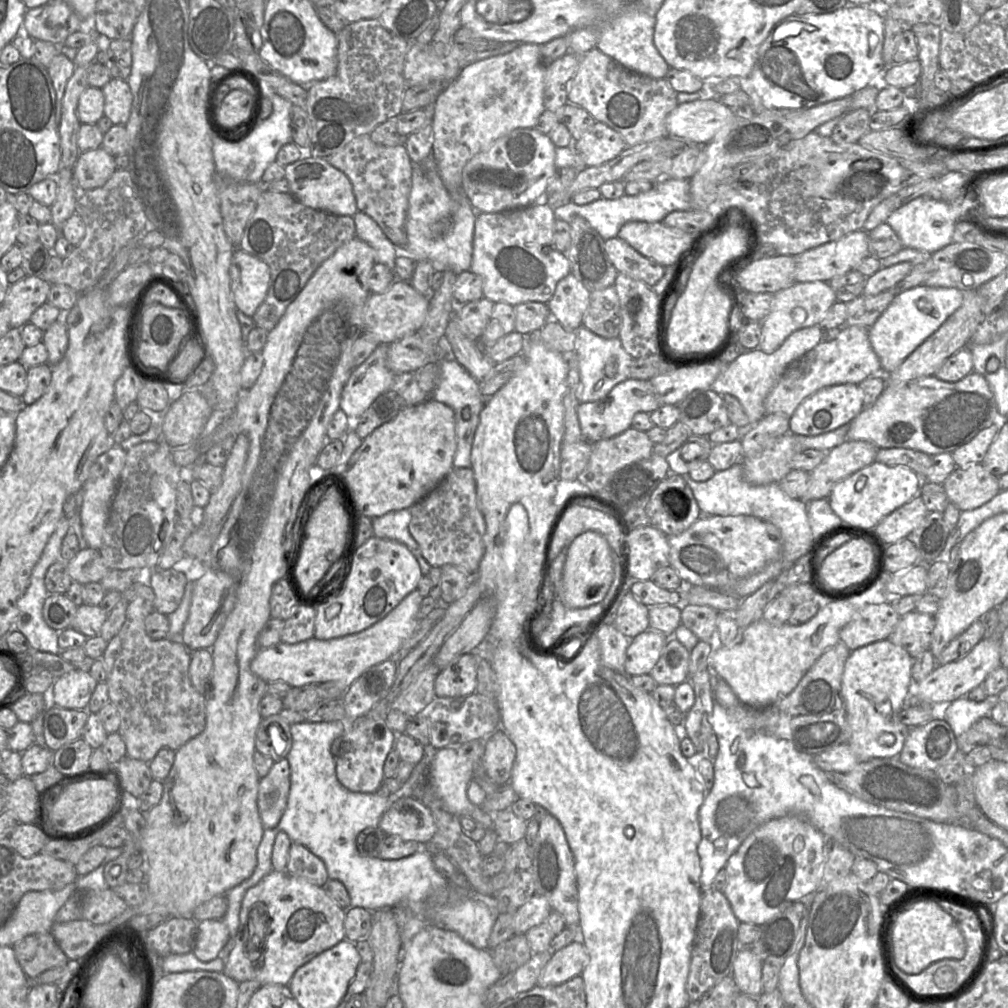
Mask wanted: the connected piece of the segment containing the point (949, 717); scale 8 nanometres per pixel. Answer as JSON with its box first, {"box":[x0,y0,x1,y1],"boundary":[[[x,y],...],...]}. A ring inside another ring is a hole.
{"box":[942,695,998,738],"boundary":[[[998,695],[988,696],[984,701],[975,702],[967,697],[961,697],[942,707],[942,718],[950,725],[956,738],[968,731],[979,719],[990,716],[992,708],[998,703]]]}

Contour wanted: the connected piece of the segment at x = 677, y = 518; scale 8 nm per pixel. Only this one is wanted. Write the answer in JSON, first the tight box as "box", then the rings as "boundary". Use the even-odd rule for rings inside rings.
{"box":[645,473,702,537],"boundary":[[[670,473],[653,491],[645,505],[650,524],[667,537],[679,535],[702,515],[693,492],[684,476]],[[681,493],[688,499],[689,514],[682,519],[682,510],[672,510],[673,498]]]}

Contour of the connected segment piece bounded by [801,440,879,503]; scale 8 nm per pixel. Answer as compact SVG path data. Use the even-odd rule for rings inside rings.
M846 440L842 444L833 448L825 459L813 471L810 472L808 489L801 500L809 503L813 500L828 498L834 486L855 472L870 465L876 459L879 448L866 441Z

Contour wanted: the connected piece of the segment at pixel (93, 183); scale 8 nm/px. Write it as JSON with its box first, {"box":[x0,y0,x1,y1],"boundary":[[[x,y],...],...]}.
{"box":[74,147,116,191],"boundary":[[[103,147],[82,152],[74,166],[74,183],[78,191],[100,188],[116,170],[115,156]]]}

